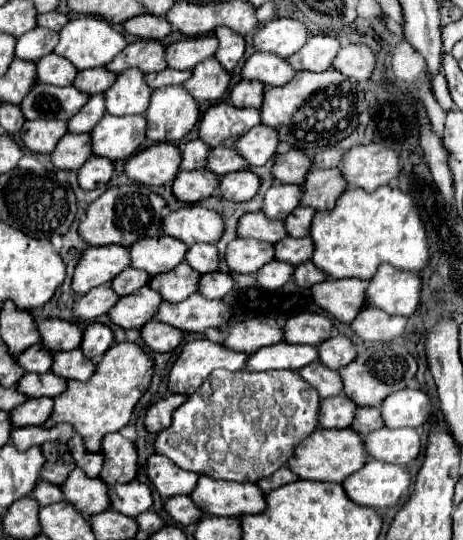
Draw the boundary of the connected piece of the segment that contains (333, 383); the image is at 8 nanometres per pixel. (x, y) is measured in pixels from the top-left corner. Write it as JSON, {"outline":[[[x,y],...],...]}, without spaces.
{"outline":[[[320,360],[312,362],[310,366],[304,366],[304,368],[298,370],[298,372],[300,372],[300,376],[304,376],[304,380],[306,380],[308,384],[312,384],[312,386],[318,390],[318,394],[320,394],[322,398],[338,396],[338,394],[342,392],[342,388],[344,388],[344,384],[342,384],[342,380],[340,380],[340,374],[338,374],[336,370],[326,368]]]}

